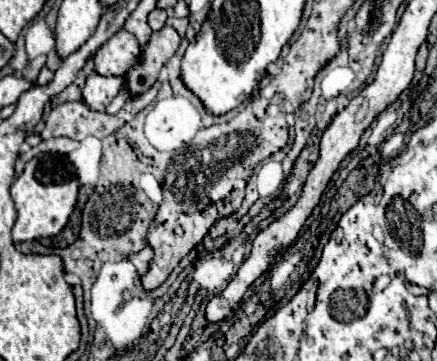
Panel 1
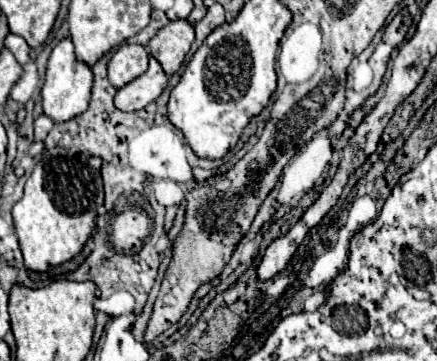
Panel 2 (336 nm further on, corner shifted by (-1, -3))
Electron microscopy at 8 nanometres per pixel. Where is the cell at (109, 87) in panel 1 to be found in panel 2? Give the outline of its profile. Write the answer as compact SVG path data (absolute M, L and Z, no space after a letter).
M150 58L150 68L142 76L138 76L138 80L132 80L130 84L126 84L126 88L120 88L116 92L114 104L124 112L142 110L162 94L166 84L168 76L164 74L160 62L156 58Z

